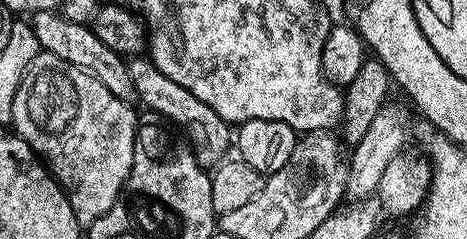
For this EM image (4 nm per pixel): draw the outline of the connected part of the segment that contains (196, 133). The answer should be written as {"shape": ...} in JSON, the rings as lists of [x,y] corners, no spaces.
{"shape":[[[140,55],[130,58],[127,66],[129,75],[133,78],[138,104],[143,104],[144,110],[166,119],[172,126],[182,130],[187,140],[190,141],[196,157],[199,158],[200,165],[214,167],[228,156],[227,148],[230,145],[232,148],[233,133],[232,130],[231,133],[227,130],[230,129],[228,122],[223,121],[221,115],[217,115],[217,111],[213,111],[213,107],[201,103],[201,99],[197,99],[197,95],[193,95],[193,91],[185,91],[185,87],[181,87],[181,83],[173,83],[173,79],[169,79],[169,75],[165,75],[164,72],[157,69],[150,56]]]}

